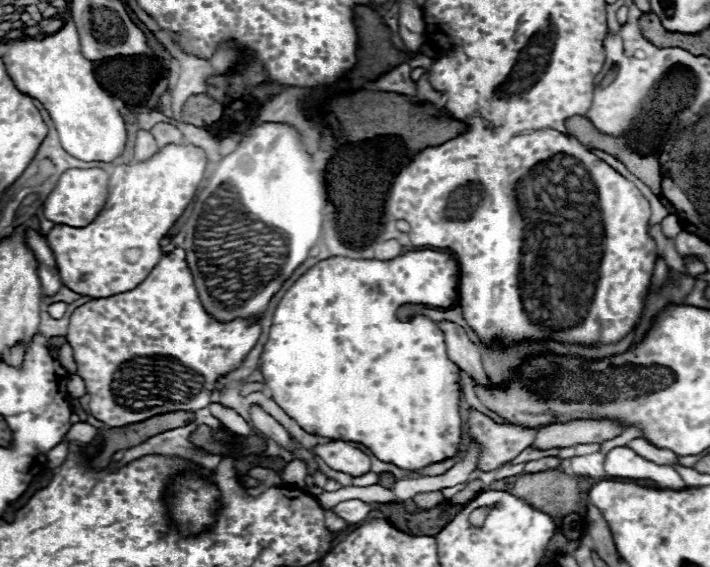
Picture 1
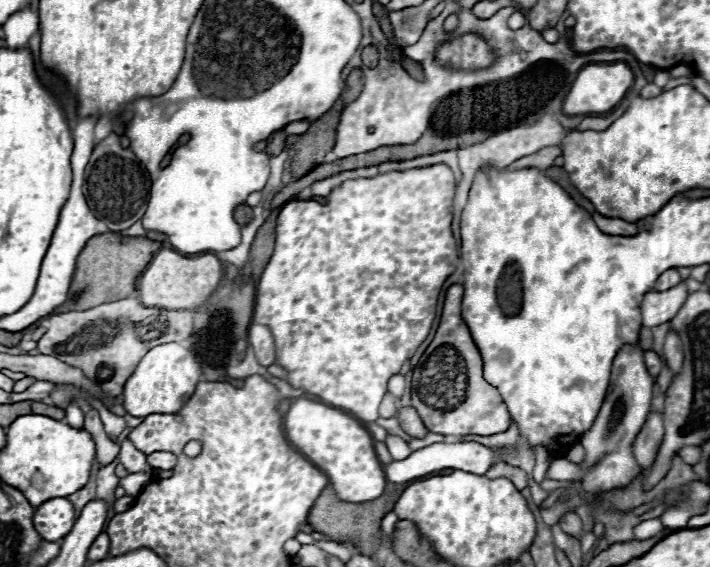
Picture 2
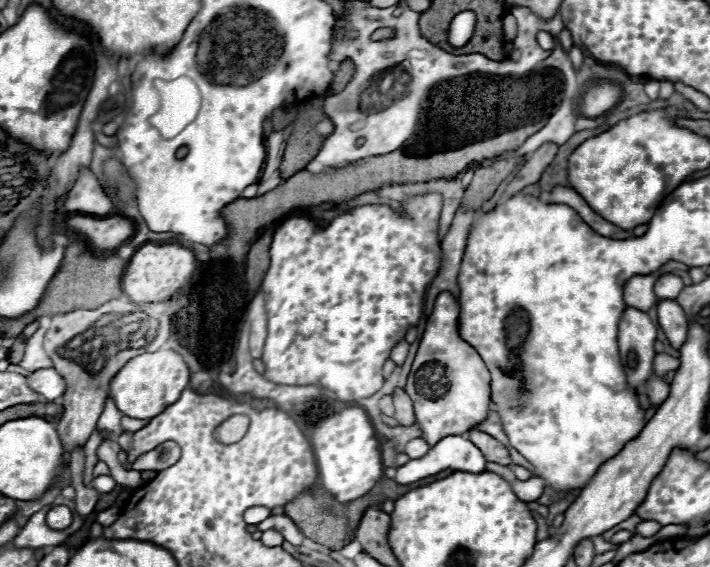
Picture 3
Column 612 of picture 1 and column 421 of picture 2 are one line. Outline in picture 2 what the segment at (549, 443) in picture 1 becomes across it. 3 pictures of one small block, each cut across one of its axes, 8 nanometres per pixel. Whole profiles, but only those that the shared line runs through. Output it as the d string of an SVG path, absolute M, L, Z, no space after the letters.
M408 406L408 408L400 408L398 412L398 420L400 420L400 426L406 434L410 434L412 438L424 438L428 434L428 430L424 428L424 422L420 420L418 412Z

